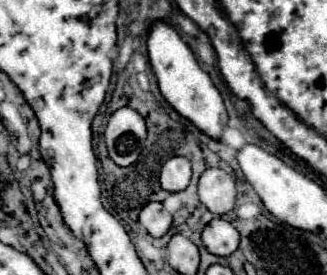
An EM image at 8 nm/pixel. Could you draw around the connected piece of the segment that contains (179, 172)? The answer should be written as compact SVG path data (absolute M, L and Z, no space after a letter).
M174 156L162 166L160 184L168 192L180 192L180 190L184 190L188 186L190 176L192 176L192 168L190 168L188 158Z

